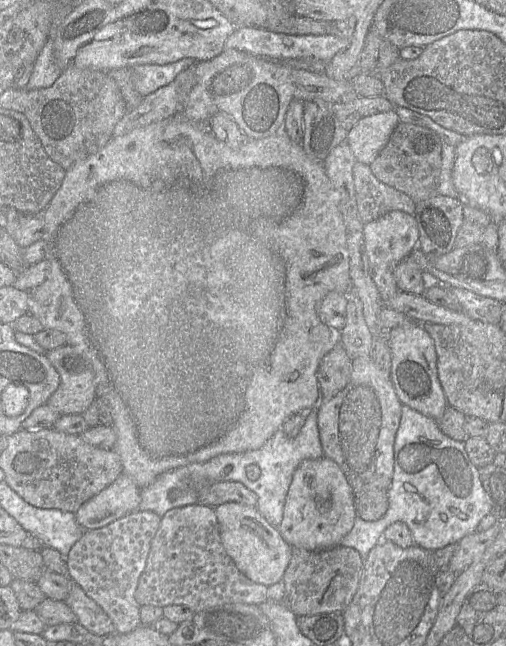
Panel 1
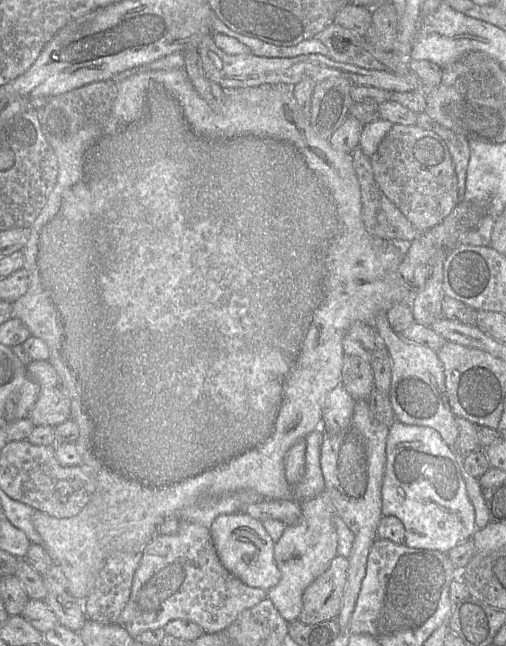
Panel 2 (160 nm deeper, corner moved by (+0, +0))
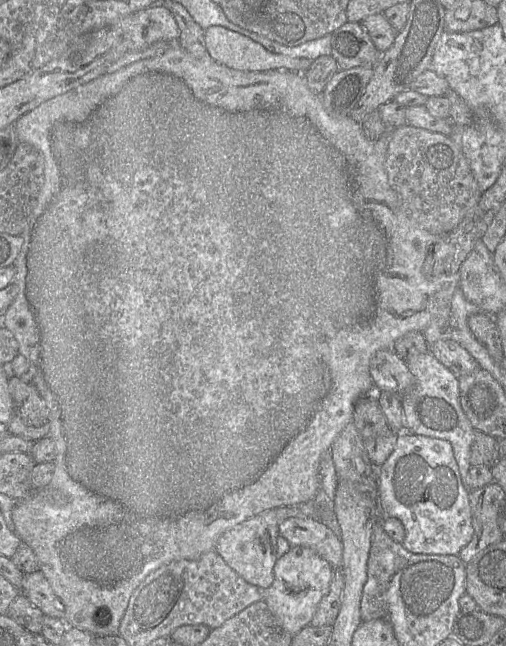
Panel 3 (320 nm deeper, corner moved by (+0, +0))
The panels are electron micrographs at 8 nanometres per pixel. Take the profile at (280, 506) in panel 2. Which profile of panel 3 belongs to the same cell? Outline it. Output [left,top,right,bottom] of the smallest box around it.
[279,517,343,570]

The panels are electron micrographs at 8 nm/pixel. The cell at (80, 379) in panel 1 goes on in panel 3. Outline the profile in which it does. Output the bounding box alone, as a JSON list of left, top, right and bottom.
[6,375,50,441]

